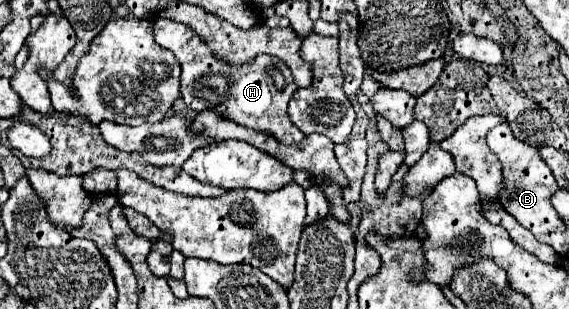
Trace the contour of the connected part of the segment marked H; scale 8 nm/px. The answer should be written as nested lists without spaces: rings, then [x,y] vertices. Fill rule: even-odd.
[[[167,18],[155,20],[155,40],[177,56],[181,70],[183,70],[181,72],[181,96],[191,110],[195,112],[213,110],[215,114],[227,120],[233,120],[245,128],[267,132],[285,146],[299,144],[305,138],[305,134],[291,122],[287,114],[287,104],[293,92],[297,90],[297,84],[293,82],[289,68],[281,60],[275,60],[273,56],[257,56],[255,64],[231,68],[229,64],[215,60],[215,56],[211,56],[211,50],[191,32],[191,28],[187,28],[185,24],[167,20]],[[271,68],[283,74],[285,78],[283,90],[279,90],[277,84],[273,82],[273,76],[269,72]]]

